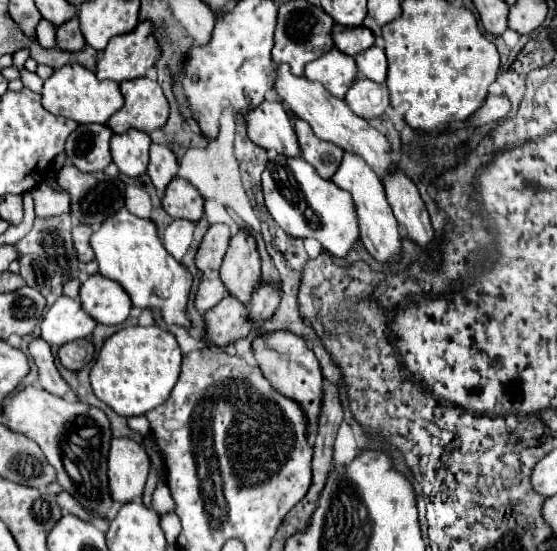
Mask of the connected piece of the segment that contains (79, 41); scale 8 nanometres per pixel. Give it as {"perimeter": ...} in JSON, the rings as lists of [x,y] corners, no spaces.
{"perimeter":[[[77,16],[57,28],[57,46],[61,50],[69,50],[69,52],[81,50],[85,46],[85,38],[79,30],[79,18]]]}

